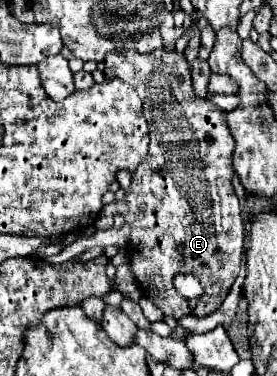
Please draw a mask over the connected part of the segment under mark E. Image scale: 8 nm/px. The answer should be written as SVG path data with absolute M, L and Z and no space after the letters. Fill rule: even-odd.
M157 49L151 53L127 53L127 55L107 55L105 63L107 77L119 77L121 81L135 87L139 97L143 99L143 115L149 123L149 153L133 171L133 181L129 191L125 191L125 199L117 203L117 211L131 225L129 239L129 261L131 269L141 285L141 291L165 313L175 319L183 315L207 317L219 309L223 299L227 297L237 273L243 255L243 239L245 227L239 215L239 199L233 191L231 179L233 171L233 139L227 127L225 113L207 99L199 99L193 91L191 83L191 65L187 63L183 53ZM177 273L191 273L201 279L205 287L205 295L195 309L189 309L187 299L183 299L175 287L173 277Z

